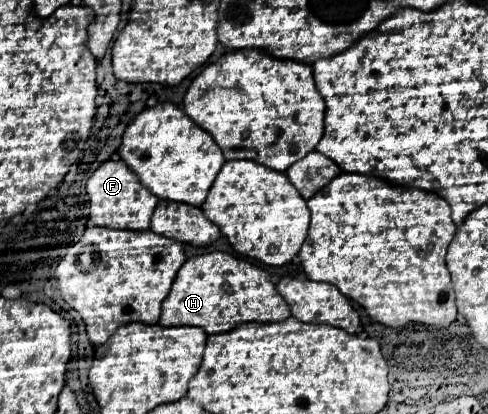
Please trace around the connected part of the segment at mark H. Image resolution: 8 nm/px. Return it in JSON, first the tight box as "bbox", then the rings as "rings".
{"bbox":[159,251,289,335],"rings":[[[213,251],[185,261],[179,269],[171,293],[163,301],[159,325],[201,327],[207,335],[217,335],[241,323],[275,323],[285,321],[289,315],[289,305],[277,293],[267,271],[237,255]]]}

